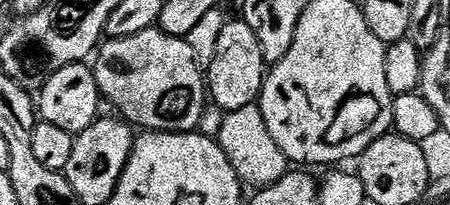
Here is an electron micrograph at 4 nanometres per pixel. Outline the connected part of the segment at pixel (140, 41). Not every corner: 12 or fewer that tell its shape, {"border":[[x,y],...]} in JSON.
{"border":[[156,27],[105,38],[101,96],[144,131],[195,132],[206,75]]}

